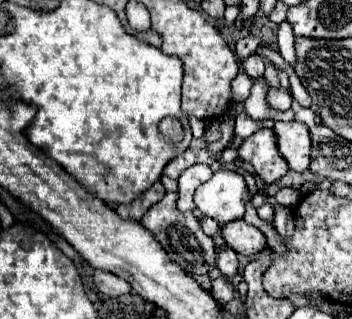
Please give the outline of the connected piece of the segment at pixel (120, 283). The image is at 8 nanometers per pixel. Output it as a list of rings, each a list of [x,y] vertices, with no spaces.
[[[104,270],[94,272],[94,286],[102,296],[122,296],[132,292],[132,286],[128,286],[124,278],[116,278],[114,274],[108,274]]]

